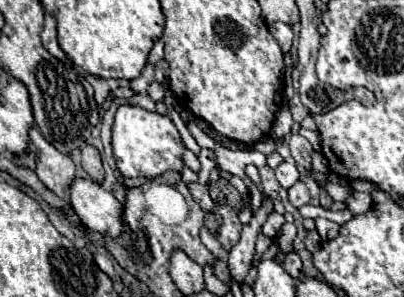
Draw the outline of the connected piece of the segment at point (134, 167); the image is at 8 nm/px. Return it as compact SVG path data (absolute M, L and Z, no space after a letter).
M123 104L115 112L113 124L113 154L119 172L125 178L155 178L167 170L183 170L185 144L169 116L149 112L133 104Z

